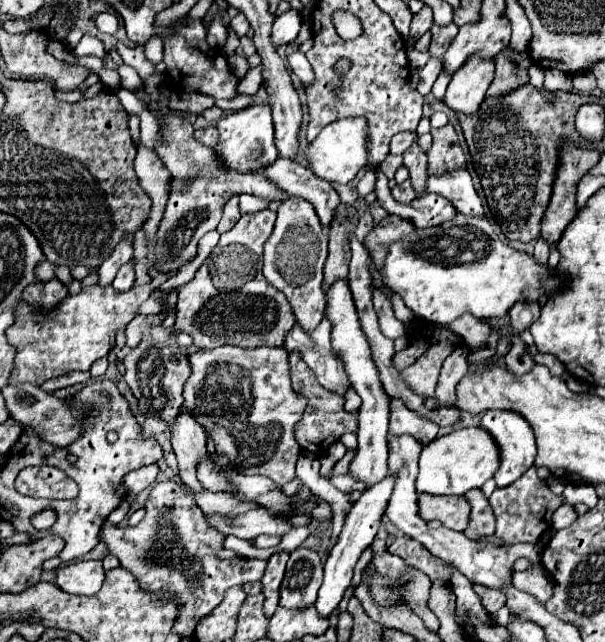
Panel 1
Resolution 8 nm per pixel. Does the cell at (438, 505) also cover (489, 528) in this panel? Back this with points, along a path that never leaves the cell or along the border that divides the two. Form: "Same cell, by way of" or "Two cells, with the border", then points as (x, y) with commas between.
Two cells, with the border (464, 532), (468, 528), (470, 522), (470, 504), (469, 501), (465, 498), (465, 495)

